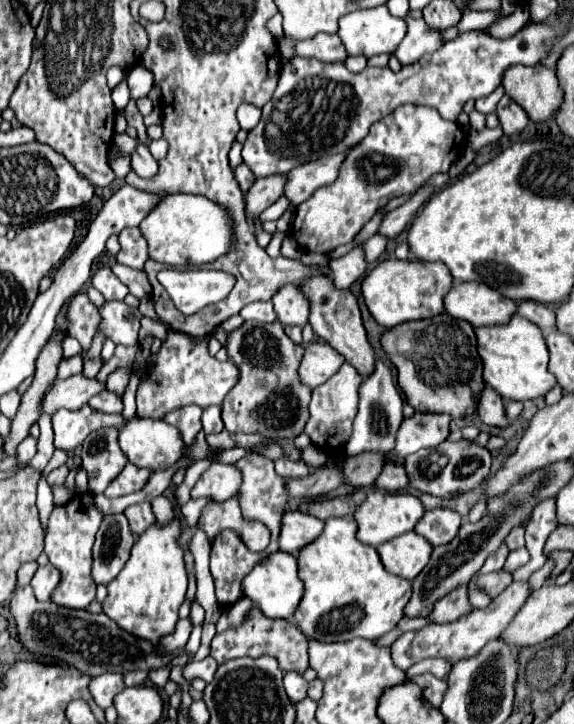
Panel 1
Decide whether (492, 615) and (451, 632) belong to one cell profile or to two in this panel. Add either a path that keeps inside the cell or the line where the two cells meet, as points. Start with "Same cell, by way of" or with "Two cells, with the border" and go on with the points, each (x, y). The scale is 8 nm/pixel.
Same cell, by way of (471, 620)

